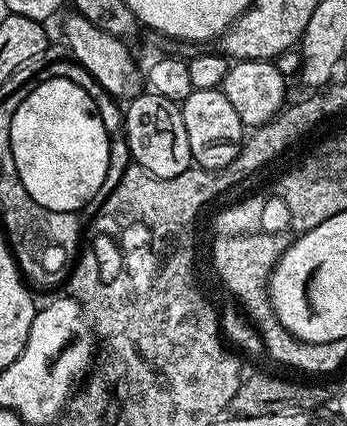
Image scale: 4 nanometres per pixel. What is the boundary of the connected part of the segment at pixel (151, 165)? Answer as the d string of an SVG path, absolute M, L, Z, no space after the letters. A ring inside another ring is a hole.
M145 91L127 102L124 114L124 137L128 140L128 151L131 160L141 165L150 175L158 179L174 179L174 175L182 175L182 171L193 168L190 139L186 136L186 123L182 123L180 105L170 99L162 99L162 95Z

